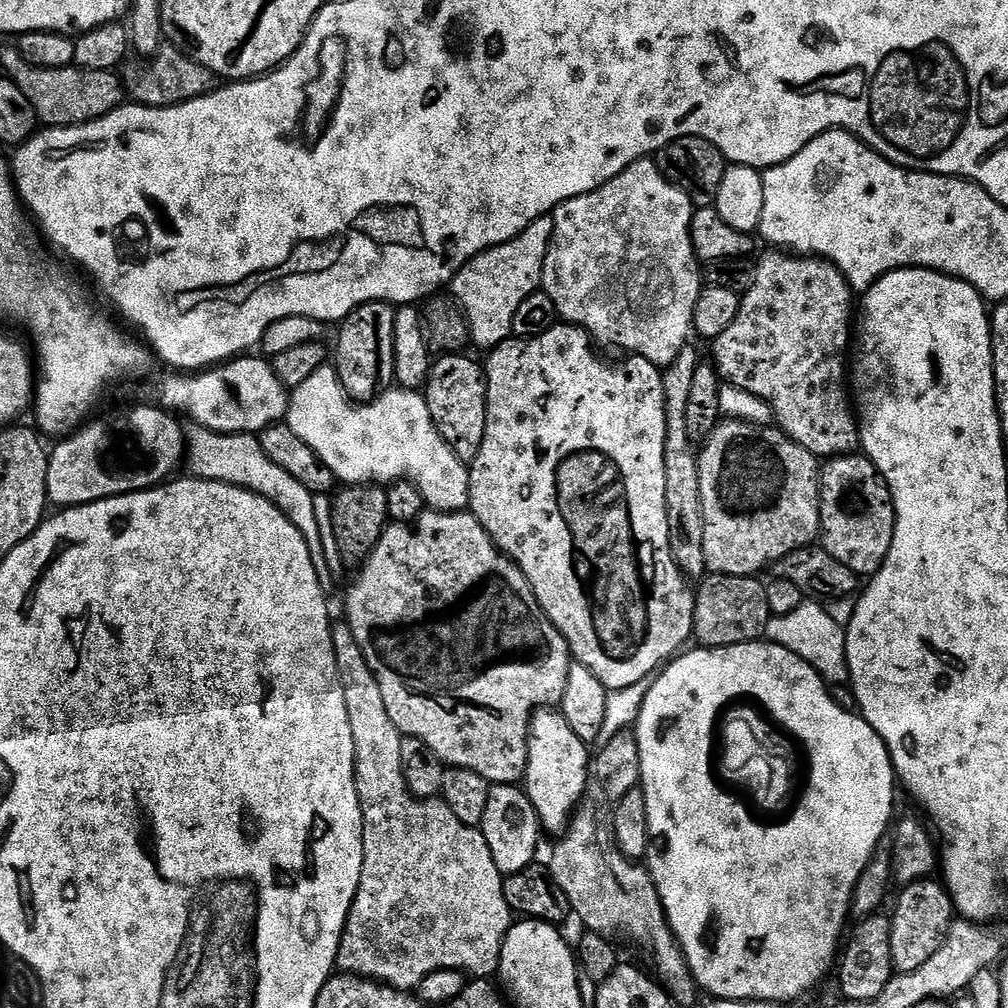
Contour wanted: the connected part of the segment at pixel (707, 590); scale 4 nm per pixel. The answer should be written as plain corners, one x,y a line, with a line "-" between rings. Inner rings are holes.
719,574
705,575
700,588
695,589
696,605
694,606
694,640
697,645
706,648
725,648
726,646
738,646
739,644
754,644
764,636
764,631
769,620
772,619
772,611
766,602
766,587
759,584
756,576
722,576

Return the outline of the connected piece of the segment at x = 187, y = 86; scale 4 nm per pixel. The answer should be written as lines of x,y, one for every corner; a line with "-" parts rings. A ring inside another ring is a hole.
171,46
161,47
151,58
136,58
122,68
122,88
133,101
148,108
169,108
199,96
207,96
214,88
212,71
191,60
-
133,63
133,64
132,64
-
213,83
213,84
212,84

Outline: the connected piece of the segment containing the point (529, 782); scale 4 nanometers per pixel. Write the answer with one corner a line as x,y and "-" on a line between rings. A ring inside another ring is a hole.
549,706
546,708
538,708
532,714
532,721
530,722
530,730
528,731
528,768
524,771
524,779
522,781
523,787
526,789
530,802
538,810
545,810
544,808
569,808
575,809
583,798
584,793
590,787
588,781
588,752
590,752
589,745
582,742
582,738
578,738
578,734
574,734
574,730
570,730
570,722
566,722
563,712
557,710
555,707

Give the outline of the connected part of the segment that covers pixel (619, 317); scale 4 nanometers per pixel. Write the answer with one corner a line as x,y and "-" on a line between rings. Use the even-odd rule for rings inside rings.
652,158
635,160
630,167
622,170
622,174
610,178
610,182
606,182
598,190
594,190
590,194
582,194
578,198
570,198
558,205
555,212
551,213
554,234
550,242
550,250
546,254
542,285
543,292
550,294
550,298
554,302
557,317
565,324
575,324
578,328
585,328
589,336
595,338
599,343
601,340
604,344
625,348
625,353
646,358
646,362
656,365
661,370
669,368
674,362
674,358
678,358
680,351
689,343
688,335
694,332
696,303
702,291
702,264
692,245
693,211
692,199
678,185
670,183
661,174
655,159

